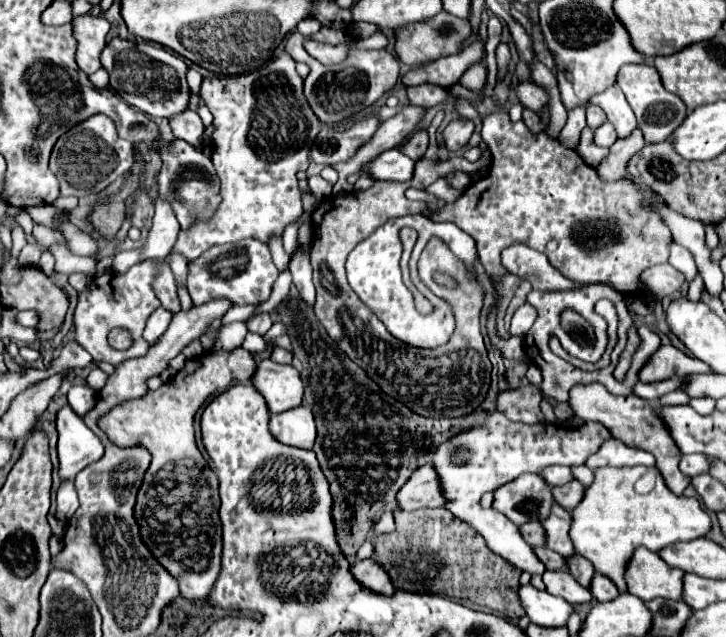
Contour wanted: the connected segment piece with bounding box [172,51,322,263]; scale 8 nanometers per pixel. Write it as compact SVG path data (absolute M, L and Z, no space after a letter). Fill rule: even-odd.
M280 51L272 65L262 67L256 73L242 73L242 75L228 75L228 77L204 77L200 89L208 109L214 115L214 151L212 161L216 171L220 173L222 181L222 203L210 221L196 221L192 229L180 231L174 245L174 253L182 253L186 261L198 259L206 249L222 243L234 243L240 239L256 237L260 241L268 241L272 233L284 231L284 227L298 219L302 213L300 203L300 189L296 173L308 169L310 163L310 147L320 131L320 119L310 109L308 101L302 93L302 77L296 73L296 61L286 53ZM272 77L272 89L264 89Z

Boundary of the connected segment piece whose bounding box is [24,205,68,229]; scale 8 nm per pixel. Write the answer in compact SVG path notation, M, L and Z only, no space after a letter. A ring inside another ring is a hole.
M54 205L27 207L24 208L24 210L34 221L38 221L38 223L42 223L42 225L46 225L46 227L54 227L54 229L56 229L56 223L54 223L54 217L56 217L56 215L68 217L66 211L60 211L60 209L56 209Z

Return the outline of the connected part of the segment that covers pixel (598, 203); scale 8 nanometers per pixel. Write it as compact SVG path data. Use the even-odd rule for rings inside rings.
M459 100L456 110L462 118L467 119L467 115L470 115L470 118L482 119L480 135L492 153L492 165L486 177L474 181L454 203L446 203L442 209L436 209L432 217L436 223L450 221L458 225L476 241L478 259L484 265L494 287L498 285L500 277L506 275L500 253L512 243L524 243L546 253L550 265L572 281L610 281L622 293L634 293L636 289L640 289L638 277L644 269L668 261L672 233L660 213L656 213L652 207L642 205L642 201L650 201L652 205L662 203L662 197L658 193L654 193L646 185L636 185L630 179L602 181L596 169L586 165L574 149L564 147L558 139L552 139L546 133L532 133L524 121L512 123L506 109L492 115L481 115L469 105L471 104L467 100Z

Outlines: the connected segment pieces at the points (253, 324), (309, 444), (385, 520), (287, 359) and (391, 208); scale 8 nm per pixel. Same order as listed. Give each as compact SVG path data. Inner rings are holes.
M260 313L260 315L254 315L248 319L248 331L254 331L254 333L260 333L264 335L272 325L272 319L268 313Z
M300 405L296 409L270 417L270 433L284 445L312 449L316 441L316 423L312 409Z
M393 511L385 512L381 516L380 521L376 524L374 528L374 534L379 535L389 530L395 530L395 520Z
M274 347L270 351L270 361L274 361L274 363L292 363L292 351L286 351L282 347Z
M416 131L400 151L408 155L415 162L414 177L408 183L398 181L376 181L366 191L354 191L346 197L328 197L324 199L318 209L312 213L314 225L314 239L310 249L310 261L314 269L314 287L318 291L316 297L316 317L326 327L328 335L340 345L340 349L366 371L370 379L374 379L380 389L400 403L404 403L414 413L426 419L456 419L466 417L486 399L490 387L490 361L480 333L480 309L482 309L482 289L474 277L468 277L462 261L458 261L452 251L436 237L432 237L426 249L420 255L418 271L422 281L438 295L444 297L456 317L456 333L452 339L436 349L416 349L410 347L388 333L388 329L376 319L376 315L356 297L344 277L344 261L348 253L364 241L376 227L392 217L400 217L400 211L422 213L428 215L430 209L424 201L408 201L404 191L408 187L424 189L434 183L438 177L450 171L466 171L474 173L474 163L462 159L450 159L436 162L426 159L424 153L429 144L426 131ZM434 273L446 273L456 279L456 287L448 289L434 281Z

